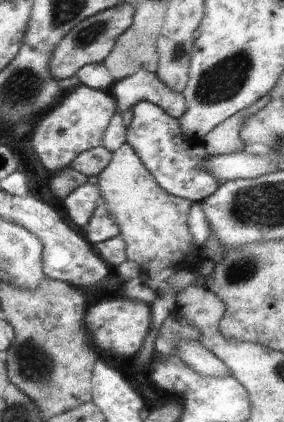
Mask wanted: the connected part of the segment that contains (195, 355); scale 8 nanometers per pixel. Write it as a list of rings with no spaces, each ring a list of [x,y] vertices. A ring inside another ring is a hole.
[[[190,342],[188,346],[182,344],[178,350],[180,360],[200,376],[228,376],[228,368],[220,362],[212,352],[208,352],[200,342]]]

